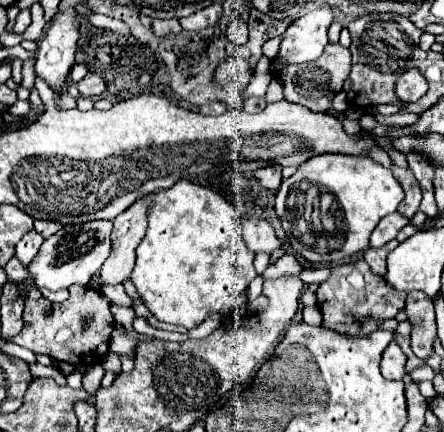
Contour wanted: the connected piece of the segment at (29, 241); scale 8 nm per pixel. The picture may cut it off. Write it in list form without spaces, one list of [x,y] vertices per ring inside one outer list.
[[[35,230],[27,232],[27,234],[19,240],[19,244],[15,246],[15,258],[17,258],[23,266],[29,266],[29,264],[33,262],[33,258],[35,258],[35,254],[37,254],[37,250],[39,250],[41,244],[43,244],[41,234],[37,234]]]

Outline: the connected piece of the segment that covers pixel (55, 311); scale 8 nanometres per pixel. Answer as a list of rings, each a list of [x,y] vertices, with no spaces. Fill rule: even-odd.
[[[73,284],[68,288],[69,300],[55,304],[45,298],[39,298],[37,302],[25,302],[25,318],[23,318],[23,330],[11,338],[11,342],[29,348],[35,354],[45,354],[57,362],[69,362],[69,364],[95,364],[105,358],[109,352],[109,332],[113,330],[113,316],[111,316],[111,302],[109,298],[99,290],[93,290],[87,286]],[[85,314],[91,314],[91,324],[83,328],[81,318]]]

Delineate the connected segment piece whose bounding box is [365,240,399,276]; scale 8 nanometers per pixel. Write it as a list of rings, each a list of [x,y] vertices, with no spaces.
[[[391,240],[391,242],[389,242],[389,248],[387,248],[387,246],[381,246],[381,248],[369,248],[369,250],[365,252],[365,262],[369,264],[369,268],[371,268],[375,274],[385,276],[385,270],[387,270],[387,264],[385,264],[387,254],[389,254],[397,244],[399,244],[397,240]]]

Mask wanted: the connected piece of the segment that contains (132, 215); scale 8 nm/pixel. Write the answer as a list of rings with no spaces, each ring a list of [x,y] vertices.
[[[149,196],[137,200],[137,204],[129,206],[113,220],[113,234],[111,234],[111,256],[101,266],[101,278],[107,284],[123,284],[129,278],[135,266],[135,248],[145,236],[147,216],[145,208],[149,206]]]

